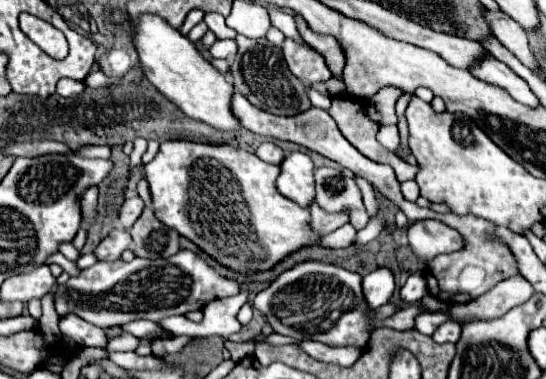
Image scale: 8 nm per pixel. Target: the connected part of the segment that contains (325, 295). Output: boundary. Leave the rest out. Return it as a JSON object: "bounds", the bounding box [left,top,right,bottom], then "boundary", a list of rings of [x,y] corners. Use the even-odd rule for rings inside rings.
{"bounds":[254,260,398,348],"boundary":[[[316,260],[300,262],[282,272],[268,288],[256,294],[254,308],[258,308],[276,334],[296,340],[318,340],[328,346],[356,346],[364,348],[370,338],[370,326],[376,320],[390,318],[398,304],[386,302],[380,308],[370,308],[362,294],[362,276],[346,268],[324,264]]]}

